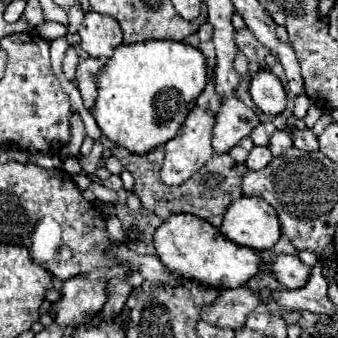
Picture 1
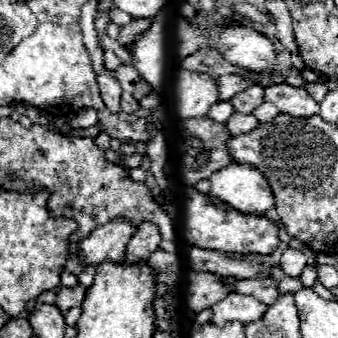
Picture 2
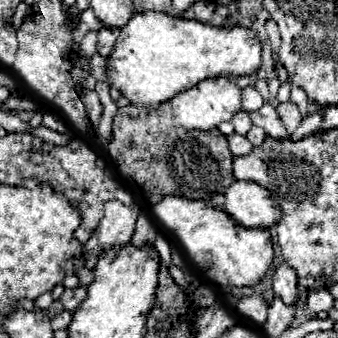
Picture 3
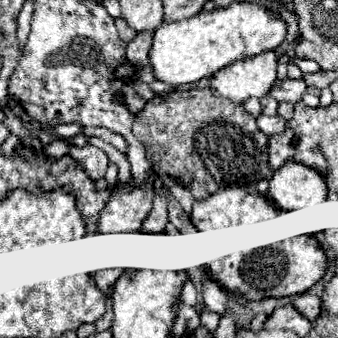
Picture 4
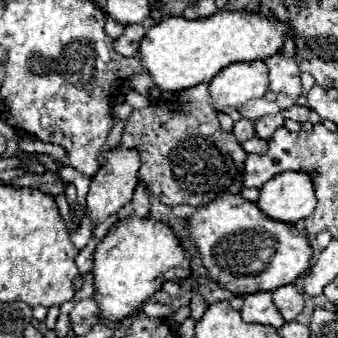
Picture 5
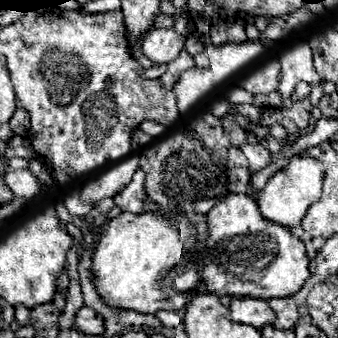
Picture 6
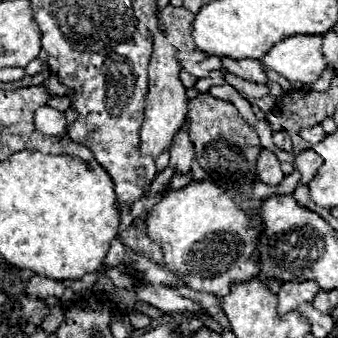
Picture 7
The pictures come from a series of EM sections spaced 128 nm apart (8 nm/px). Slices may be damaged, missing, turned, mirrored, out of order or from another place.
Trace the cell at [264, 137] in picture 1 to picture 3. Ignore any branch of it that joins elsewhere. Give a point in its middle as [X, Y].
[242, 122]

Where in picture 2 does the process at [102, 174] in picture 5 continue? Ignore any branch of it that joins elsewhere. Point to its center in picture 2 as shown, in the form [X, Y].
[109, 243]

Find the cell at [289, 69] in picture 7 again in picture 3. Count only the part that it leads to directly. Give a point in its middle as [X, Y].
[202, 108]

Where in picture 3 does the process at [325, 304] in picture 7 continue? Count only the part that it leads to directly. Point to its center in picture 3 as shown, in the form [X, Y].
[253, 307]

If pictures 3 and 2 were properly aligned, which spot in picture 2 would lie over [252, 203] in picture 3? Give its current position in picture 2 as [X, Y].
[252, 186]

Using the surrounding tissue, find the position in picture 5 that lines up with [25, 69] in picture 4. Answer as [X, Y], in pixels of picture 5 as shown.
[7, 82]

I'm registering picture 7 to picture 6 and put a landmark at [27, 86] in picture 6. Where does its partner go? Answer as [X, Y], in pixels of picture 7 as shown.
[48, 31]

